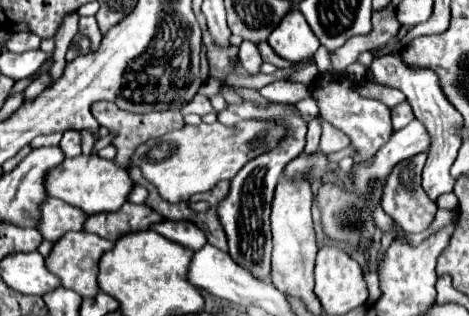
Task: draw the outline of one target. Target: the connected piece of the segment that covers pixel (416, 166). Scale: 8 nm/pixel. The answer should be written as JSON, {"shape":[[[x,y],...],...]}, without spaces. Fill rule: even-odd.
{"shape":[[[426,152],[416,154],[406,162],[400,162],[398,166],[394,166],[394,170],[390,172],[390,178],[384,184],[382,208],[404,232],[424,232],[434,222],[436,210],[438,210],[438,206],[424,194],[420,186],[420,174],[422,174],[424,162],[426,162]]]}

